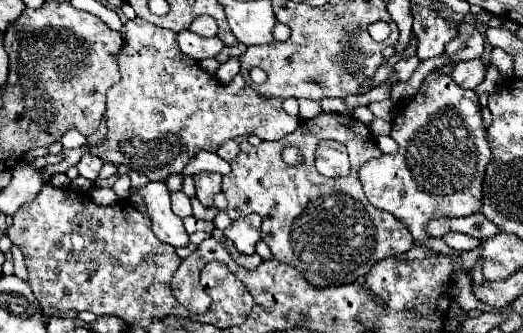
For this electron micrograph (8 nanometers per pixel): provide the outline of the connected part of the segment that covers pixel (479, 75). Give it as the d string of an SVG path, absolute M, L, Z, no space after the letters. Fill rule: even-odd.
M481 59L473 61L459 61L451 73L453 81L463 89L475 89L485 79L485 63Z

